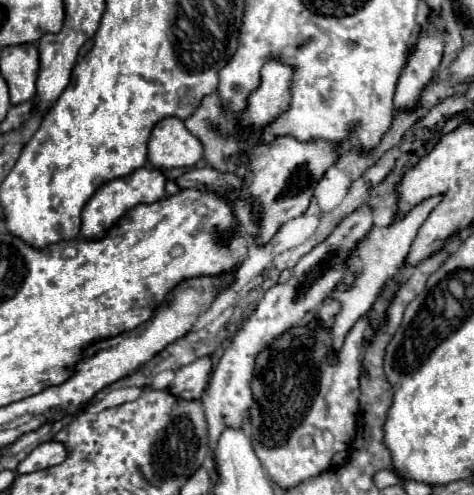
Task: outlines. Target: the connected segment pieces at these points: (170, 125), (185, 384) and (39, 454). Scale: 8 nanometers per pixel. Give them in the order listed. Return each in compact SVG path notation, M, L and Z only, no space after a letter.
M166 117L152 129L148 161L156 169L194 167L202 159L202 143L184 127L178 117Z
M202 357L178 369L174 381L168 385L168 391L180 399L200 399L204 387L208 385L210 367L212 367L210 357Z
M46 441L42 445L38 445L18 467L16 473L32 473L32 471L40 471L40 469L48 469L54 467L58 463L62 463L66 459L66 449L62 443L58 441Z

